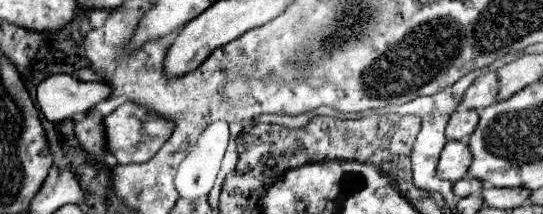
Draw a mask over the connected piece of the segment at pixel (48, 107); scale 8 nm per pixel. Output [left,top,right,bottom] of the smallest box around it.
[38,75,110,123]

